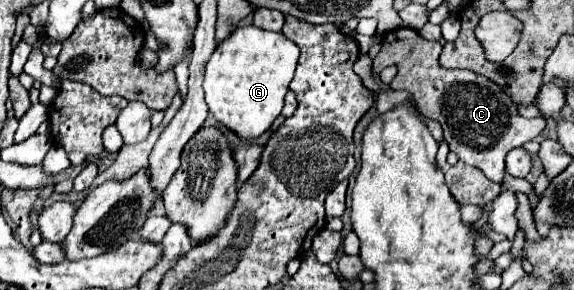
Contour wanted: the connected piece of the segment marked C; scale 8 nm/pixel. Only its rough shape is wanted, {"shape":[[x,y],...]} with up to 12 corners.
{"shape":[[401,27],[373,73],[441,123],[459,161],[503,183],[505,155],[545,119],[487,77],[441,67],[439,41]]}

